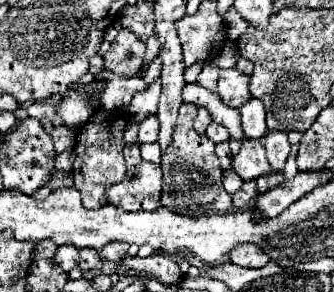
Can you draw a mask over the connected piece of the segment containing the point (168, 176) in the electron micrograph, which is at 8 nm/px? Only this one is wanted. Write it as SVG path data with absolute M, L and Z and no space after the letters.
M181 104L177 124L173 130L173 150L165 150L161 154L161 170L163 170L163 192L161 206L171 212L183 216L203 216L203 214L221 214L231 208L231 196L223 190L221 178L223 170L215 156L215 144L205 136L197 134L193 128L193 120L197 116L195 104Z

